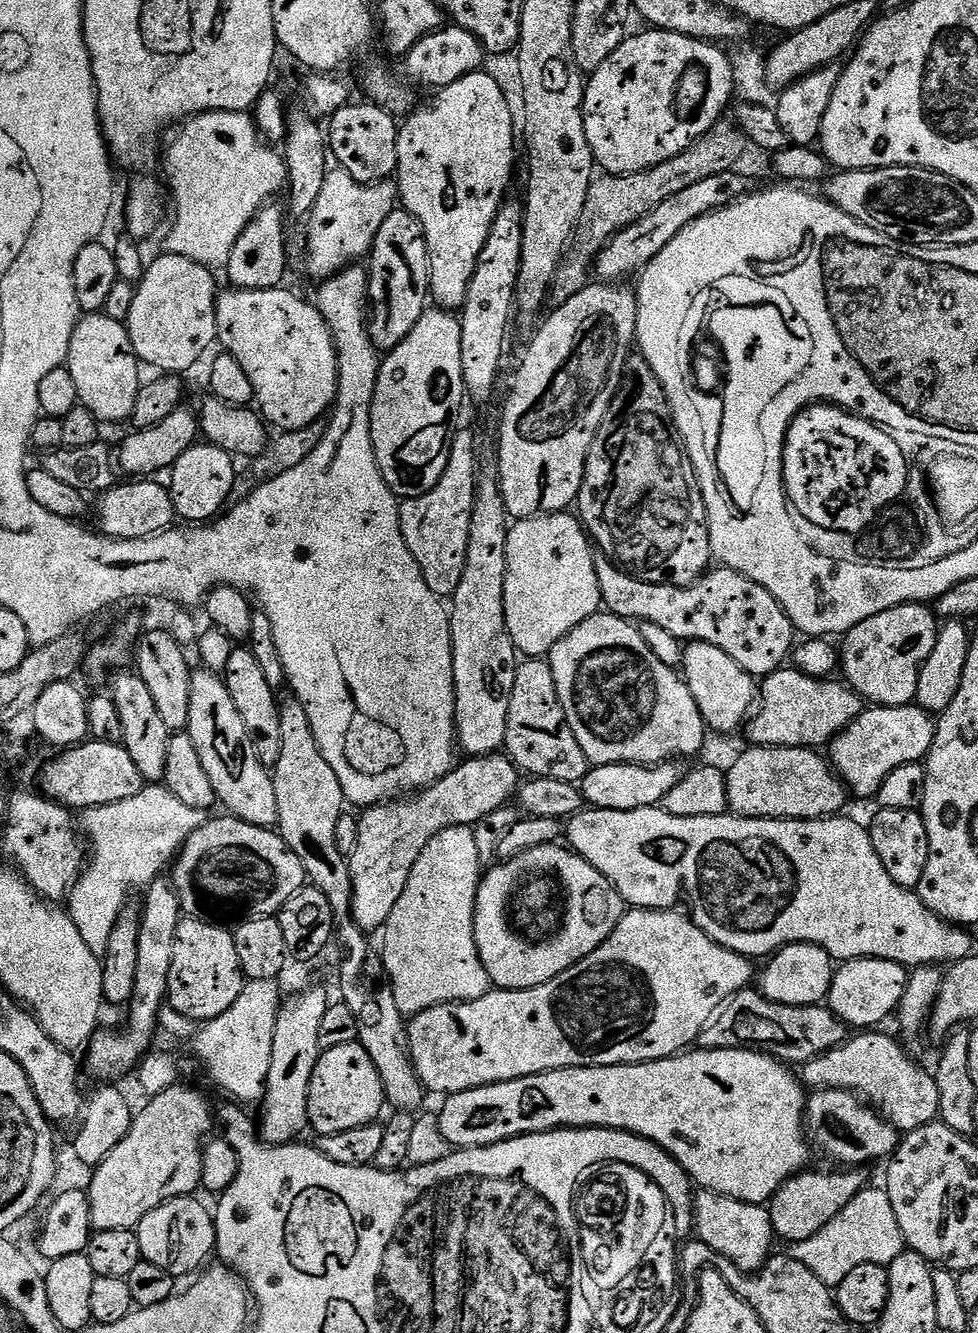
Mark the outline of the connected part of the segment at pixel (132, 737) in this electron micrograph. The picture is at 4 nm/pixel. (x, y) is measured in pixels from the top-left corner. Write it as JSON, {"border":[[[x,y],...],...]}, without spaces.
{"border":[[[124,670],[112,684],[110,697],[117,707],[118,715],[122,720],[123,746],[138,766],[139,773],[145,782],[163,781],[166,774],[166,754],[168,753],[169,730],[166,722],[158,714],[158,706],[154,706],[154,698],[150,695],[150,686],[138,674],[131,676],[131,671]]]}

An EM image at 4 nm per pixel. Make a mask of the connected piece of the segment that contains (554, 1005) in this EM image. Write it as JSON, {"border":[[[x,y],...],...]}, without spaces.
{"border":[[[632,908],[625,911],[618,926],[610,934],[610,938],[606,938],[606,942],[602,942],[598,950],[594,950],[586,958],[582,958],[577,964],[570,966],[562,974],[558,974],[558,978],[542,986],[523,988],[517,992],[489,990],[482,998],[471,1000],[466,1004],[440,1004],[411,1017],[406,1024],[408,1053],[412,1056],[412,1065],[425,1089],[429,1093],[444,1092],[443,1094],[465,1092],[487,1084],[501,1084],[507,1080],[517,1080],[523,1076],[537,1076],[540,1072],[553,1072],[563,1068],[605,1068],[619,1064],[645,1064],[651,1060],[666,1060],[670,1056],[683,1053],[689,1046],[695,1045],[705,1028],[712,1023],[714,1017],[731,1000],[734,993],[744,991],[753,983],[752,964],[753,961],[749,957],[739,956],[737,952],[731,952],[728,948],[711,940],[683,911]]]}

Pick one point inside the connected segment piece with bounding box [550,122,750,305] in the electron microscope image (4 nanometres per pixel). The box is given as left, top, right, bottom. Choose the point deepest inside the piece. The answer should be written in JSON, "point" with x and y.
{"point":[614,202]}

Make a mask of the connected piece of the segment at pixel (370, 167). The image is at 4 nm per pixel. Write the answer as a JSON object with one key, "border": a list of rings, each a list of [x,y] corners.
{"border":[[[349,102],[339,108],[326,124],[326,143],[330,156],[359,184],[379,184],[395,177],[398,162],[397,117],[375,102],[355,104]]]}

